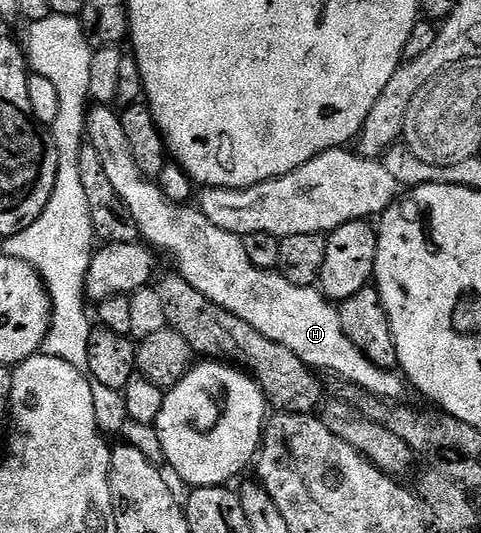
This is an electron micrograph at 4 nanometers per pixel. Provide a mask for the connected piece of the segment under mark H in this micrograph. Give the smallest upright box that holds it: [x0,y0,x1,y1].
[85,104,405,398]

